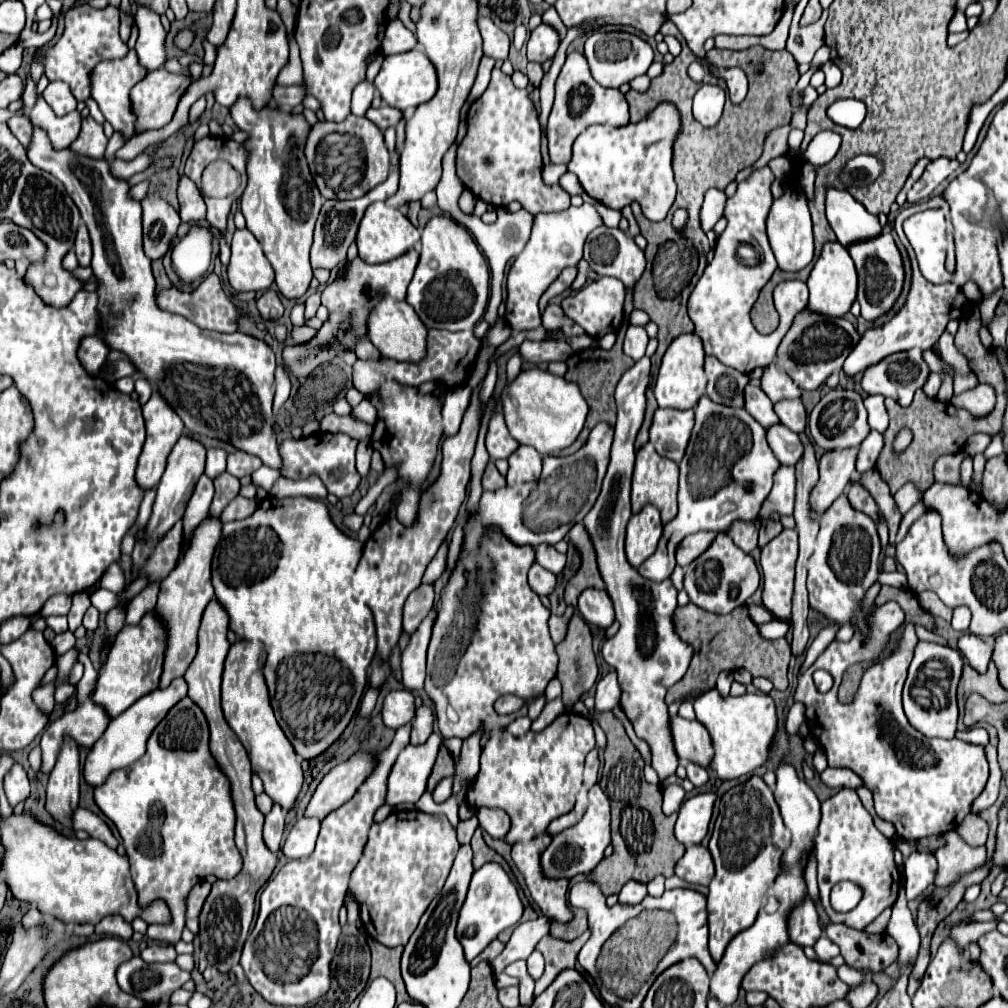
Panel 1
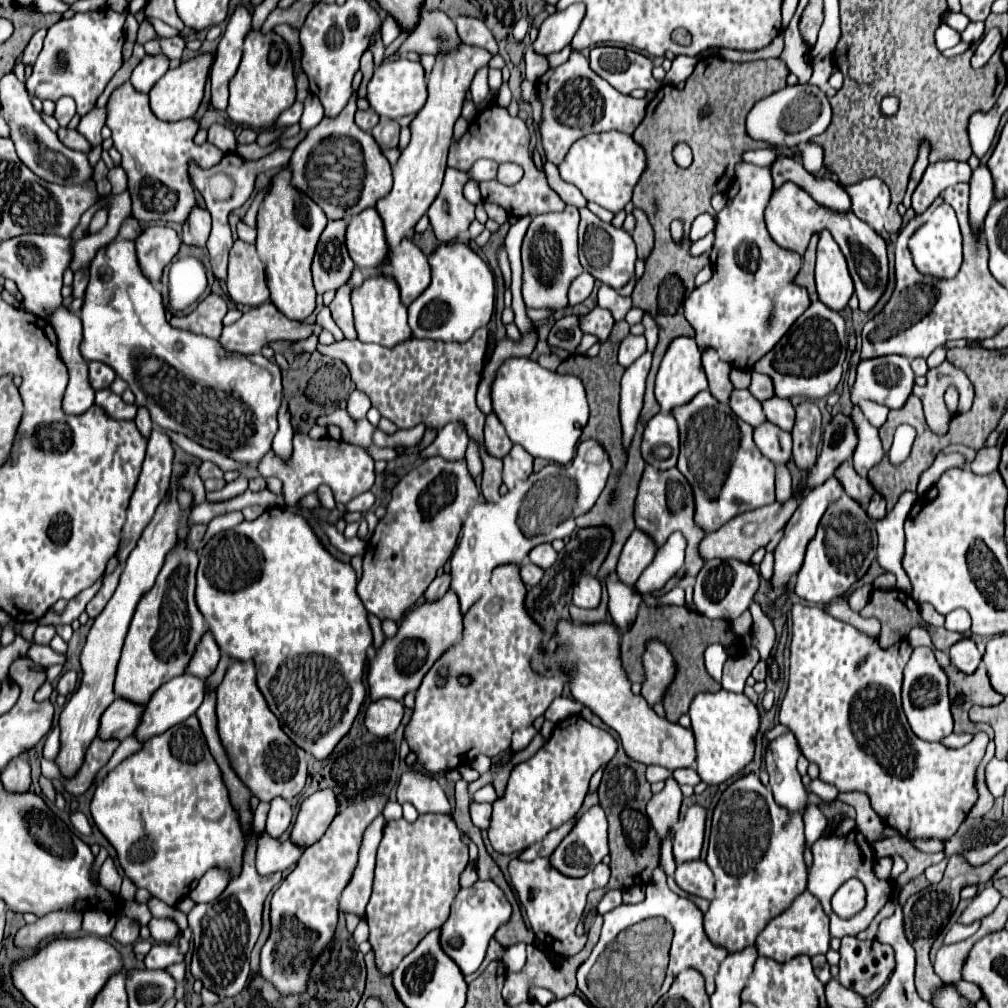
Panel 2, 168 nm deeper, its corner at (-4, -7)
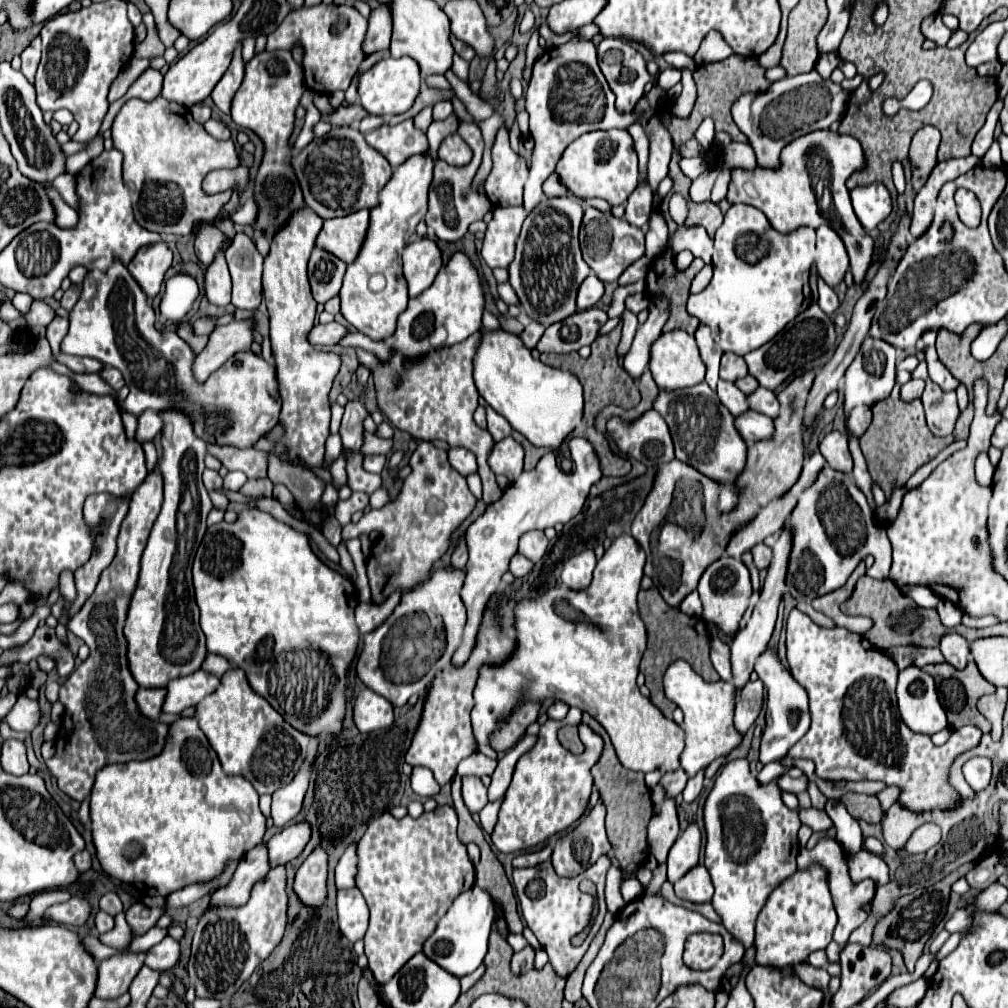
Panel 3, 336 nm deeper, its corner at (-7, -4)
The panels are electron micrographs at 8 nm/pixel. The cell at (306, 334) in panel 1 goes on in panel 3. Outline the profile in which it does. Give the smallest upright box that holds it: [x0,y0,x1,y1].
[355,331,503,505]

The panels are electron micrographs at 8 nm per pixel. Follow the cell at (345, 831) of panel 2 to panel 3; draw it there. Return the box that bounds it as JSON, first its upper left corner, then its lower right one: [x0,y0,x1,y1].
[293,845,327,907]

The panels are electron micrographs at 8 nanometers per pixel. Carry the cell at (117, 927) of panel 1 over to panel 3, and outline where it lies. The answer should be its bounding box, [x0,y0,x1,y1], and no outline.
[125,901,161,935]

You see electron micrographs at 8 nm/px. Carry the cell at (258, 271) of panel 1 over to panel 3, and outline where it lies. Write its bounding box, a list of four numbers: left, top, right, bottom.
[227,233,263,311]

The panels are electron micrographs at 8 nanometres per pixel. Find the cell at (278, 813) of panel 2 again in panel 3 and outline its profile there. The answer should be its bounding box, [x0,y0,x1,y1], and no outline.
[271,769,309,827]

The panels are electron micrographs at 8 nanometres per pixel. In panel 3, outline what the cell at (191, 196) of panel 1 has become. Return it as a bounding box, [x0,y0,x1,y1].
[193,221,229,267]

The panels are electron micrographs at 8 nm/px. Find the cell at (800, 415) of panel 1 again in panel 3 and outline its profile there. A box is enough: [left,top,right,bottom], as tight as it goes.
[749,387,779,419]

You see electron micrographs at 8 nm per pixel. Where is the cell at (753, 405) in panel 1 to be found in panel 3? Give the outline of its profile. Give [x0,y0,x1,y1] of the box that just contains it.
[717,381,749,417]

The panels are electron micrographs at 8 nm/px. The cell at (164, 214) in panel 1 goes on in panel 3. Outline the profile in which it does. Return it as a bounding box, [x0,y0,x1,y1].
[127,241,173,299]

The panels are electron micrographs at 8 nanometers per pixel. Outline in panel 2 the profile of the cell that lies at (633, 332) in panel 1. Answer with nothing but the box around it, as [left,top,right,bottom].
[618,334,646,368]

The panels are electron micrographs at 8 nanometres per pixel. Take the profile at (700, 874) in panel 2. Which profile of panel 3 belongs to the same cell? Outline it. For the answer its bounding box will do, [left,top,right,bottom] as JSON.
[675,865,713,903]

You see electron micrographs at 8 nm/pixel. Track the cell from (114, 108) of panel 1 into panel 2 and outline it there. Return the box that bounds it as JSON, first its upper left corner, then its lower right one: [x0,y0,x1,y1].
[106,82,224,224]

